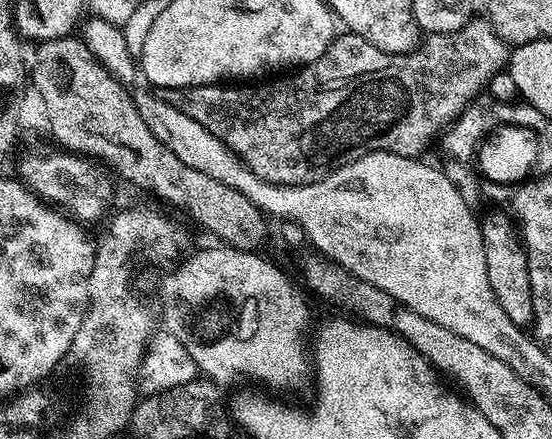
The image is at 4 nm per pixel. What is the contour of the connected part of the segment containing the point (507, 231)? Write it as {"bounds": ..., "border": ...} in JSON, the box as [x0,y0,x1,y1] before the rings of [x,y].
{"bounds":[482,211,535,328],"border":[[[499,211],[493,212],[492,215],[482,216],[485,269],[489,269],[489,286],[493,289],[493,297],[497,297],[497,305],[501,305],[501,309],[505,309],[509,321],[513,321],[518,327],[526,328],[535,322],[527,248],[523,246],[517,236],[512,220],[508,219]]]}

